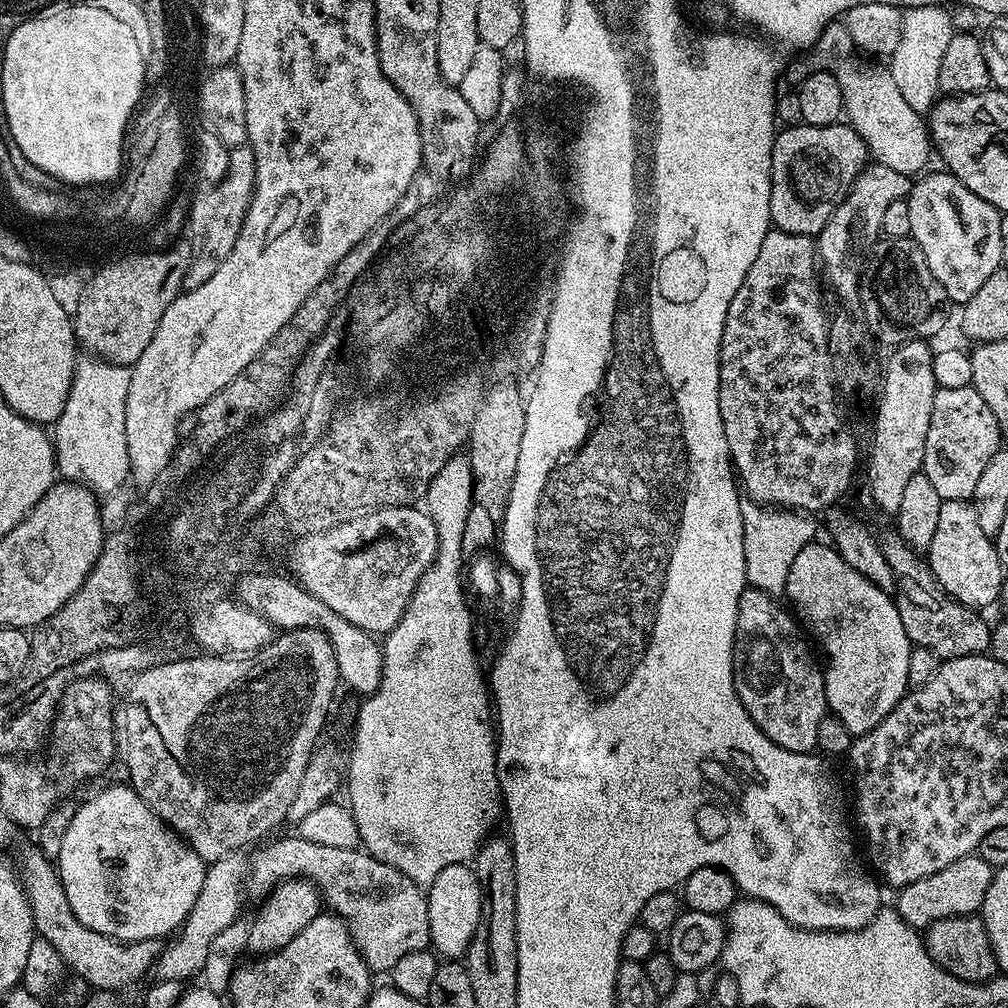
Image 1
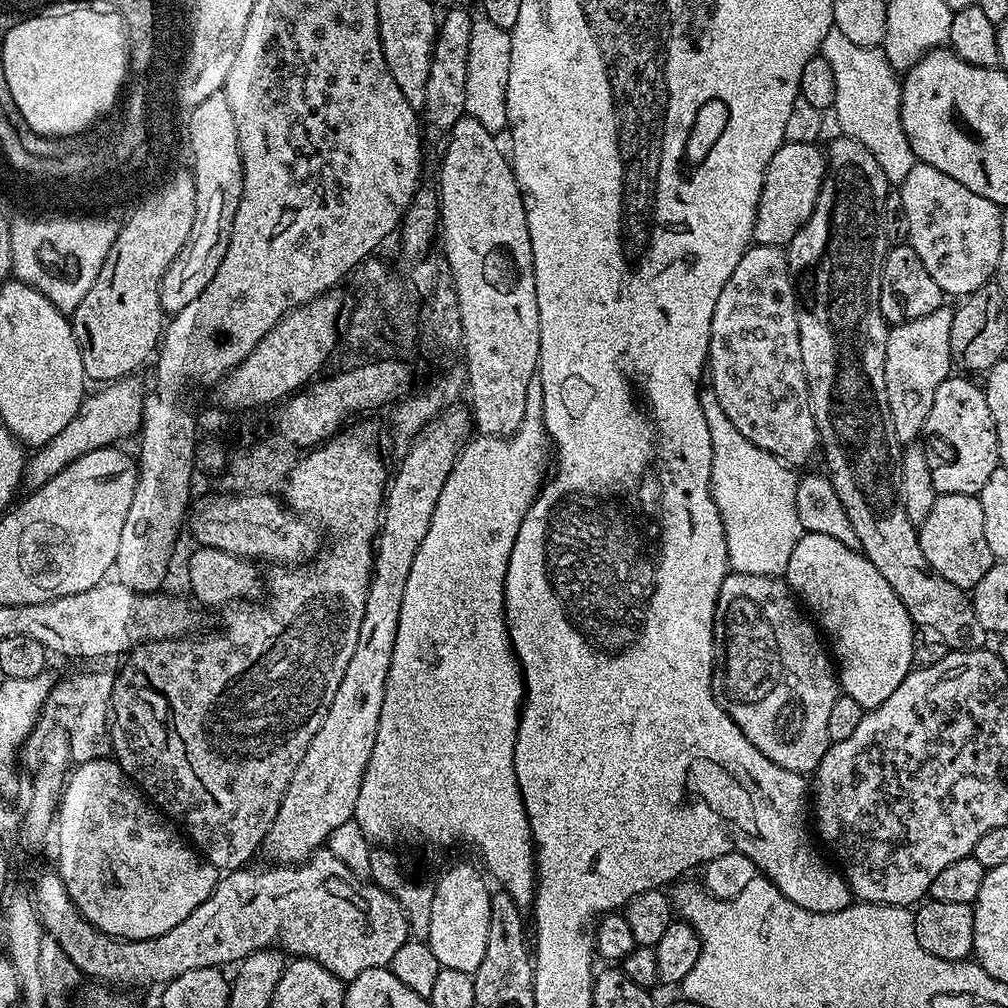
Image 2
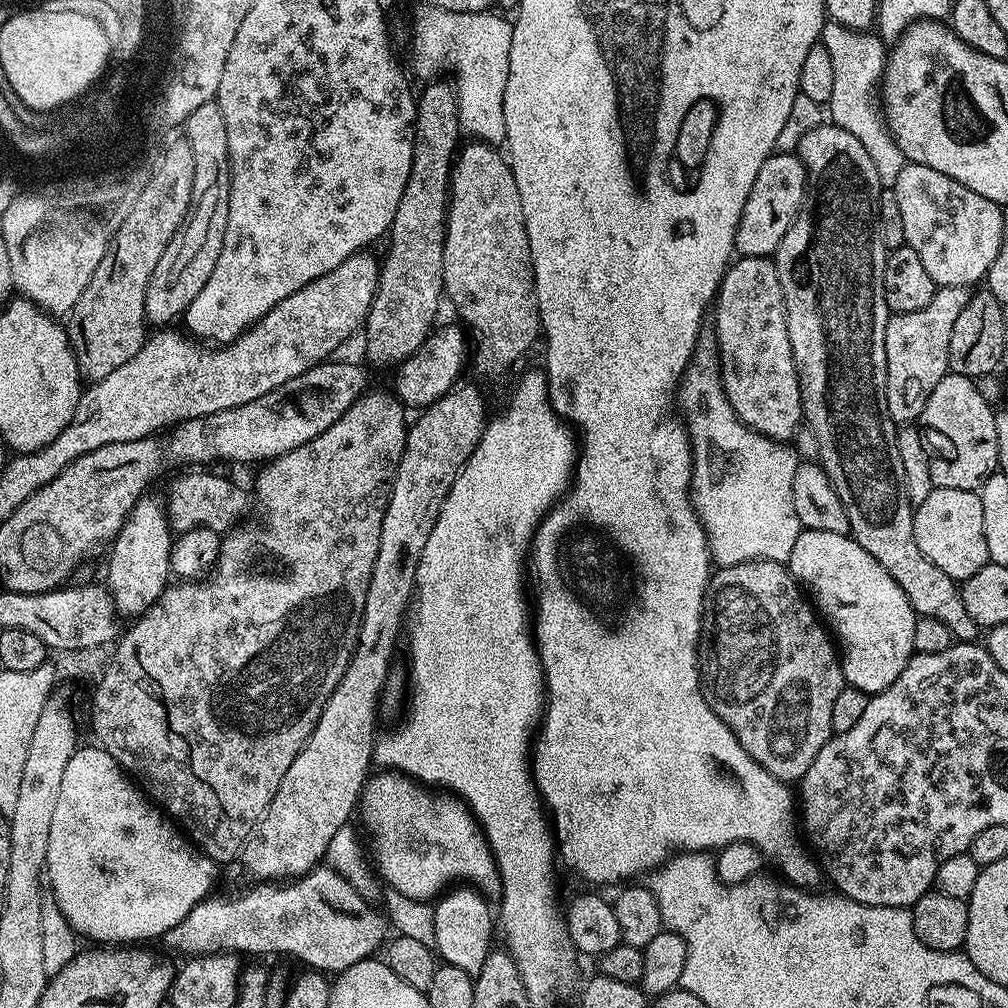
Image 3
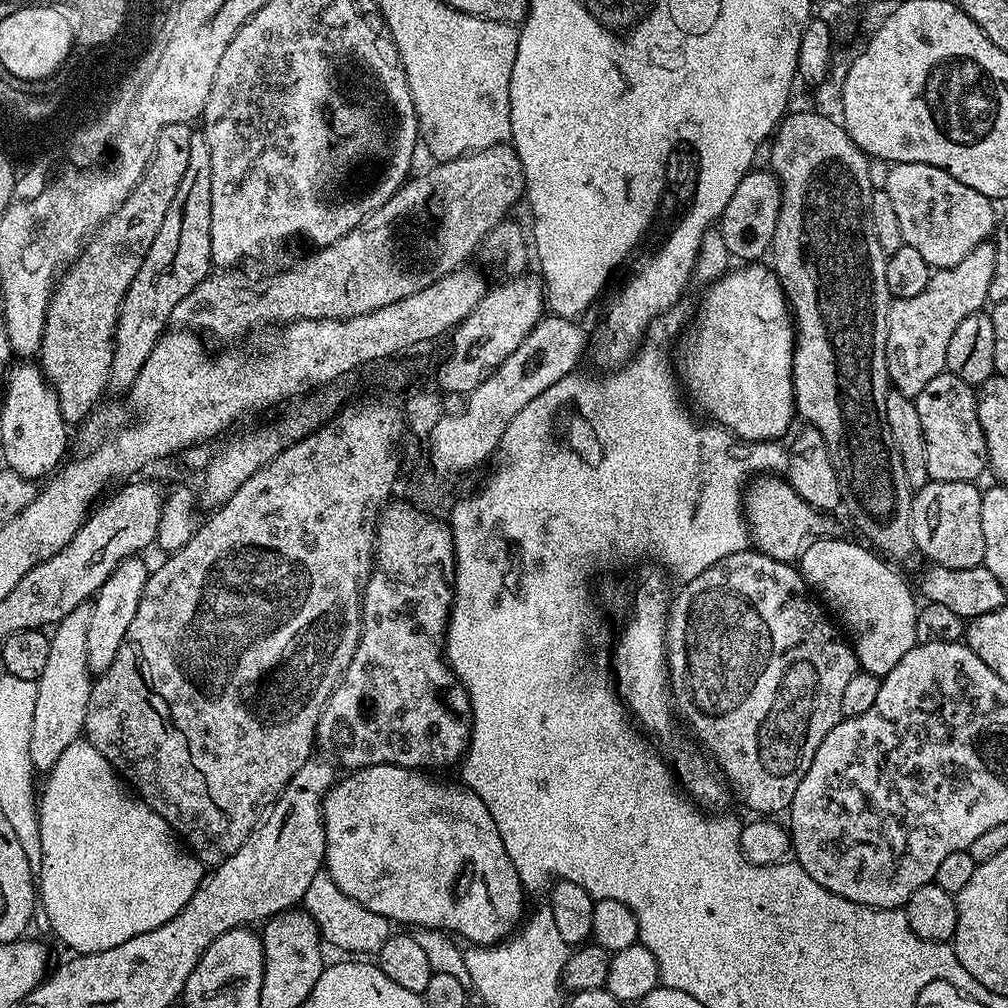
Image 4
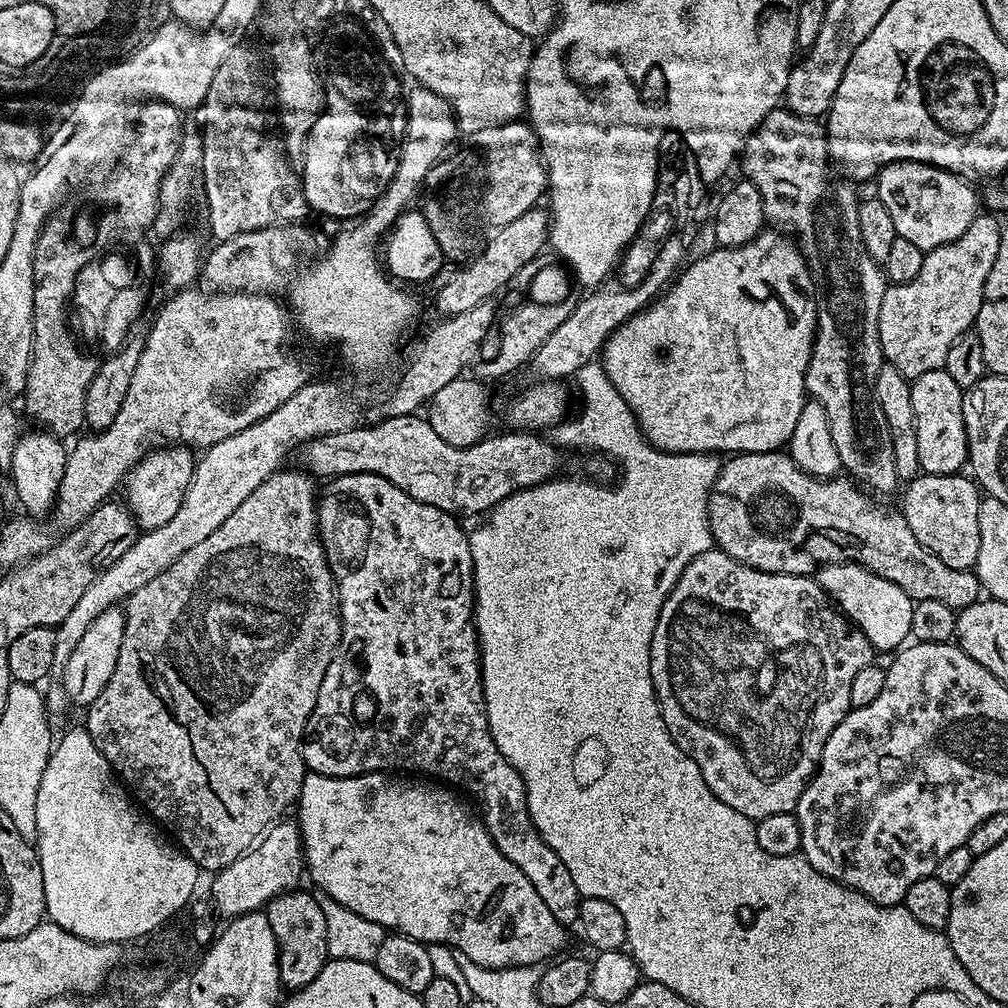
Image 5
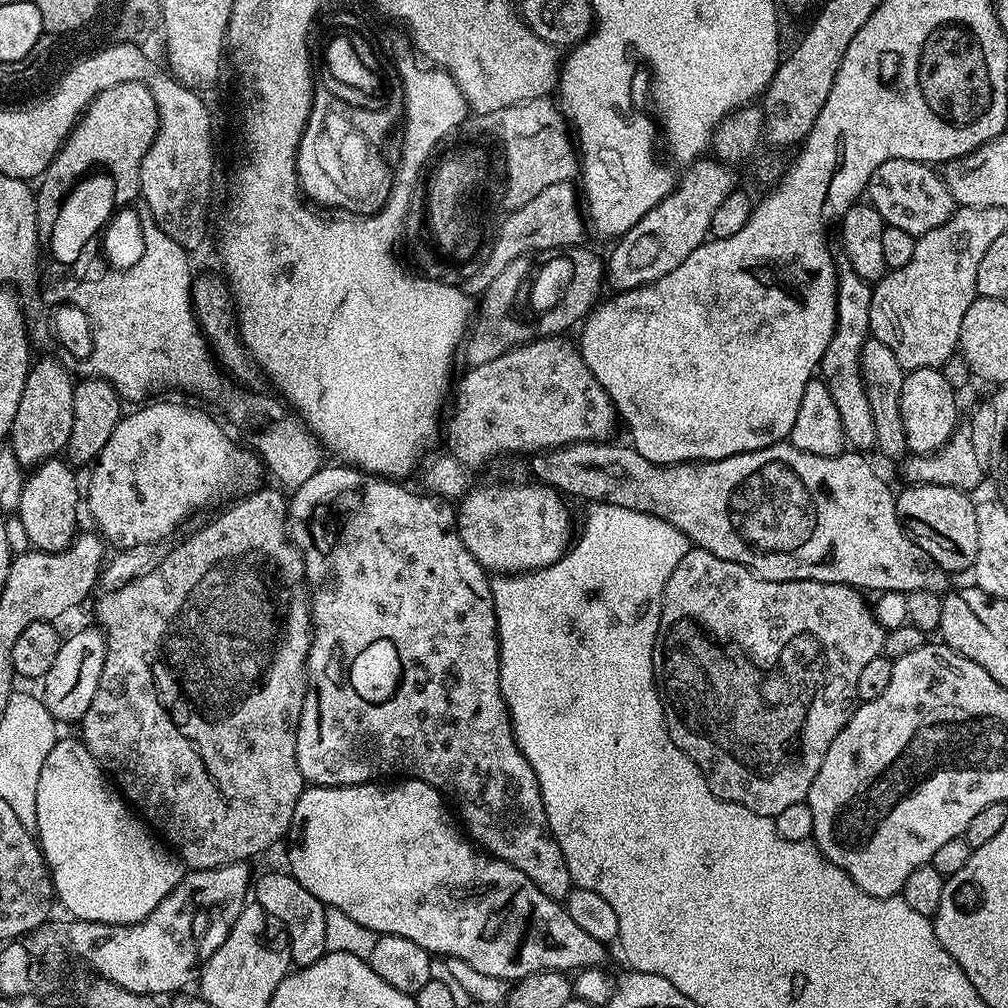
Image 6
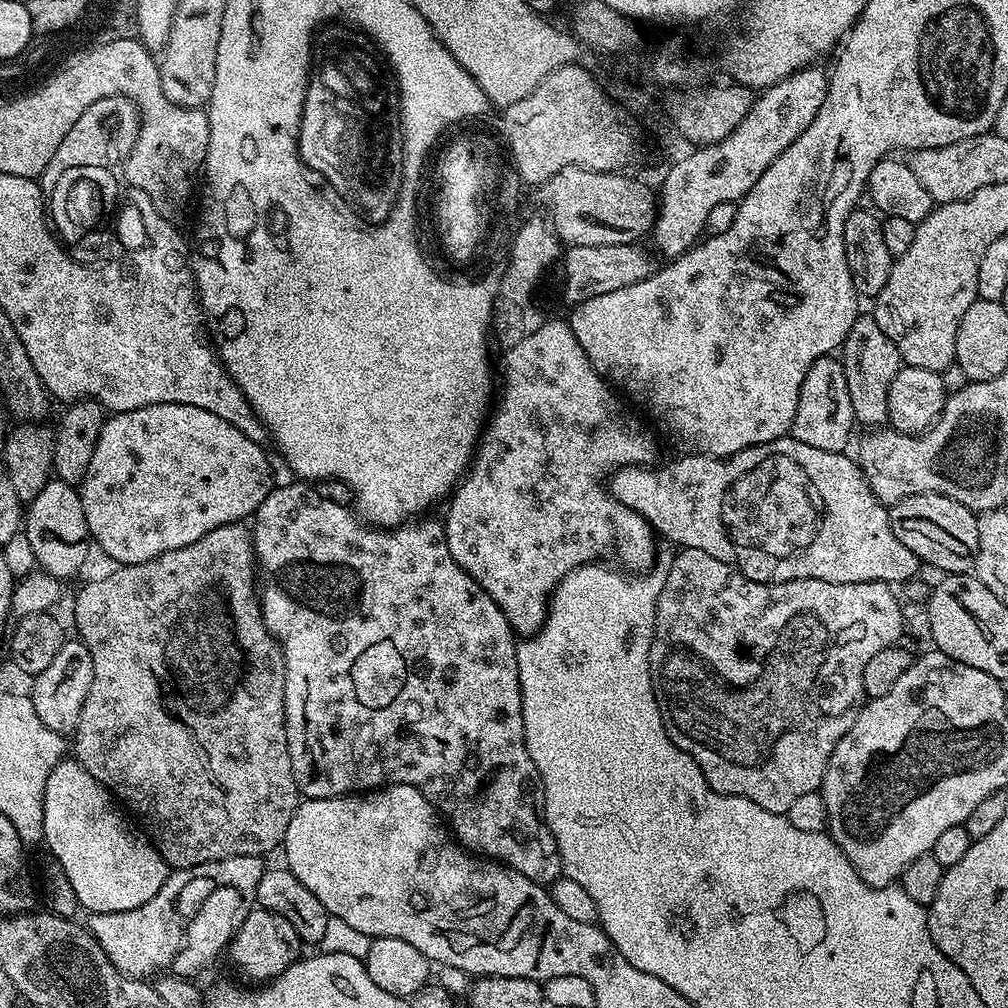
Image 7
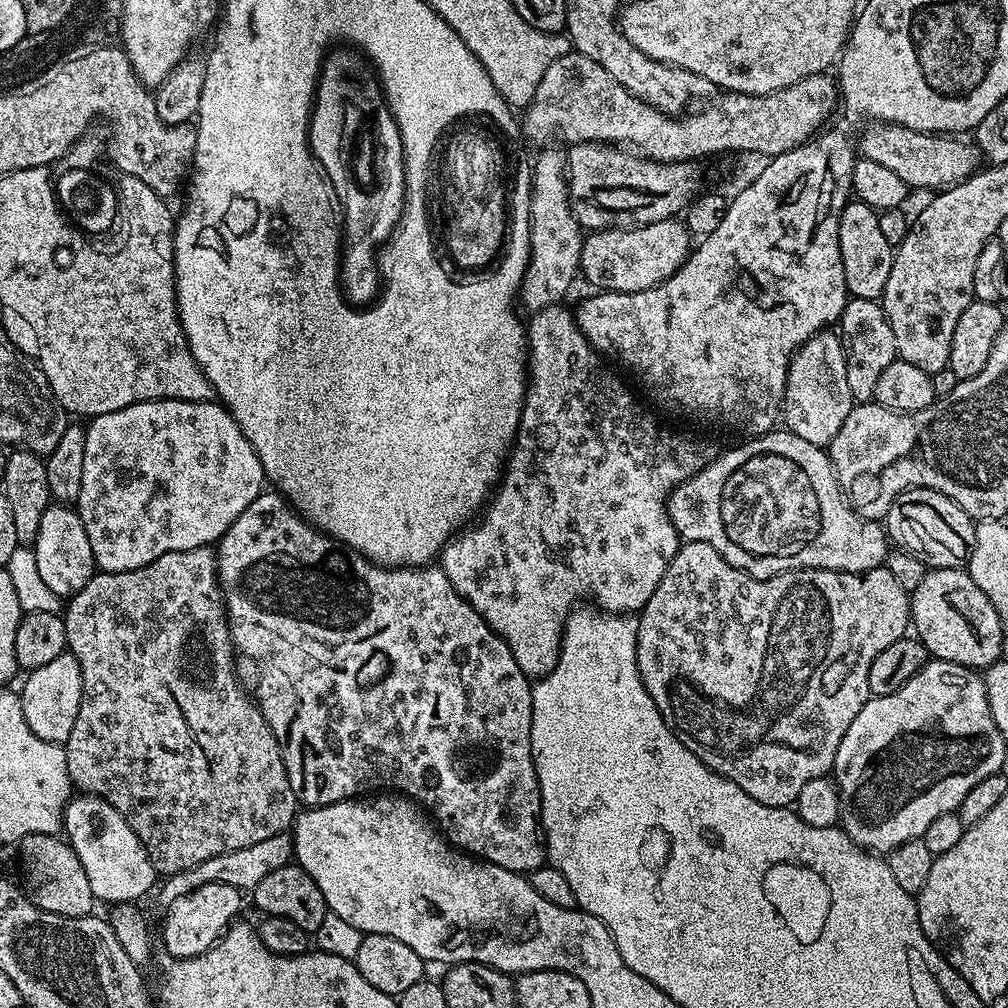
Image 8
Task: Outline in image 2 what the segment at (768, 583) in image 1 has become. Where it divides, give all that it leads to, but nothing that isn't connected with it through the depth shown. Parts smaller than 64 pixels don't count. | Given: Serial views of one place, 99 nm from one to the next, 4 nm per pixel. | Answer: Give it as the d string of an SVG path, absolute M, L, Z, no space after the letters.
M707 397L706 422L712 431L712 491L724 518L728 562L733 572L783 577L794 546L805 530L798 516L798 476L774 454L754 446L726 418L718 398Z

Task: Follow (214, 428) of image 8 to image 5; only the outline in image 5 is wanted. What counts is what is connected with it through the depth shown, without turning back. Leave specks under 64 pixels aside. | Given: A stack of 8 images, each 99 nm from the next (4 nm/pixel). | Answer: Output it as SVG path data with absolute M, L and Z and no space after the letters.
M184 446L154 448L145 452L144 457L128 472L122 485L122 493L124 492L125 496L123 499L141 529L166 526L166 522L174 518L178 506L182 506L182 498L186 494L186 486L190 486L194 467L194 456L191 454L193 455Z

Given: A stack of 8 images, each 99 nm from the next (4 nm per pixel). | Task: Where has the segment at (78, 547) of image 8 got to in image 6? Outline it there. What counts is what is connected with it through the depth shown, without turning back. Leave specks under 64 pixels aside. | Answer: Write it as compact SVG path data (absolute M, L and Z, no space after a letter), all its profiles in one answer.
M60 458L47 460L27 473L22 486L22 502L18 509L20 524L33 549L41 552L61 552L78 535L76 511L81 511L82 488L76 485L73 465Z

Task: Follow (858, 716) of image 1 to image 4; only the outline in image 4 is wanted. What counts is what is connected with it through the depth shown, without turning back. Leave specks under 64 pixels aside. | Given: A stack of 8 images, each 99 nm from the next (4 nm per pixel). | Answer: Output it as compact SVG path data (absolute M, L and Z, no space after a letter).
M832 539L813 540L800 555L798 571L809 589L820 591L819 599L829 609L836 608L839 623L844 623L852 631L850 640L857 665L871 676L882 678L890 674L890 670L894 670L905 654L917 645L917 597L914 592L912 597L907 582L892 569L895 567L871 547Z

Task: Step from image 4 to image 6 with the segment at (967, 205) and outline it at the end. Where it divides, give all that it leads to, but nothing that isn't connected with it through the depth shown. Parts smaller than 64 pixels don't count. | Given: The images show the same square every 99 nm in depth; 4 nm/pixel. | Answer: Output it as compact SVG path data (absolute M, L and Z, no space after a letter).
M913 160L882 162L870 178L866 200L878 210L887 227L906 230L906 234L915 237L942 226L954 211L954 201L943 175L935 167Z

